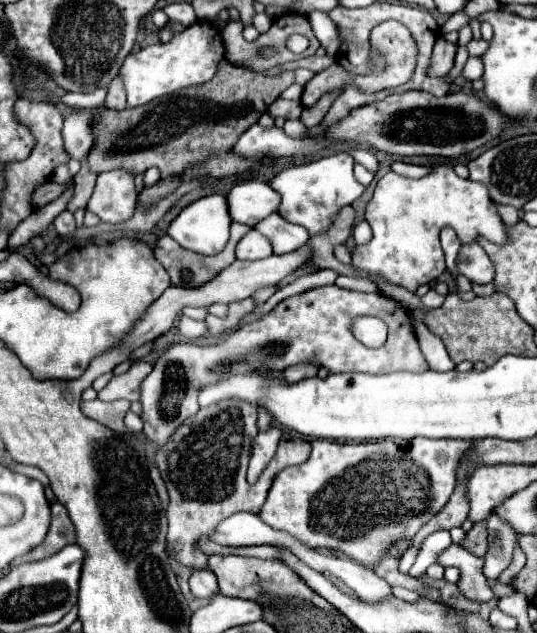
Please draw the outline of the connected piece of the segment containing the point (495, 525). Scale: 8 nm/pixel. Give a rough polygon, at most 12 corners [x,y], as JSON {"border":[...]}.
{"border":[[497,515],[487,523],[483,575],[493,581],[511,563],[517,533]]}

